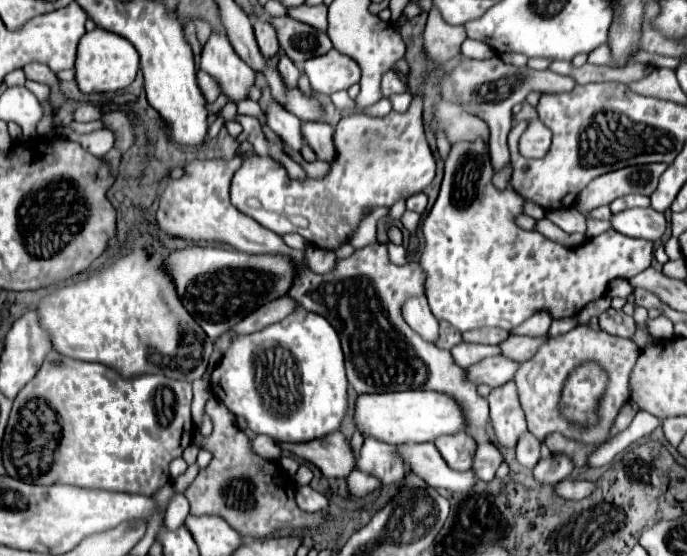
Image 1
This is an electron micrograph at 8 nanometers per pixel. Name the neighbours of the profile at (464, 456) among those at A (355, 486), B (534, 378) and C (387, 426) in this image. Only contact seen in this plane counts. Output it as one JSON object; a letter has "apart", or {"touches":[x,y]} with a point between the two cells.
{"A":"apart","B":"apart","C":{"touches":[449,434]}}

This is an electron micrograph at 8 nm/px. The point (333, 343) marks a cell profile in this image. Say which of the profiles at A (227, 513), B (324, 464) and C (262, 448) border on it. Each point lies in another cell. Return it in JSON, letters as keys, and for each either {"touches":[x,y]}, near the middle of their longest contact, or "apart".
{"A":{"touches":[224,405]},"B":{"touches":[308,440]},"C":{"touches":[268,435]}}

